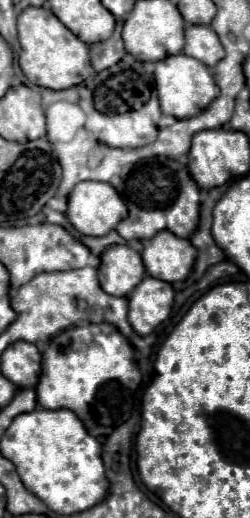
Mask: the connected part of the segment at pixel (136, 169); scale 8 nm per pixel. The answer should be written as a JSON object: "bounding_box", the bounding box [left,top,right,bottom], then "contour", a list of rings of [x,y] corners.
{"bounding_box":[117,156,199,240],"contour":[[[157,156],[157,158],[149,158],[149,160],[135,164],[125,180],[123,200],[129,208],[129,216],[117,224],[117,232],[125,240],[145,240],[145,238],[155,236],[161,230],[171,230],[179,238],[189,238],[193,234],[193,230],[197,228],[197,222],[199,222],[199,186],[191,178],[189,168],[177,160]]]}

